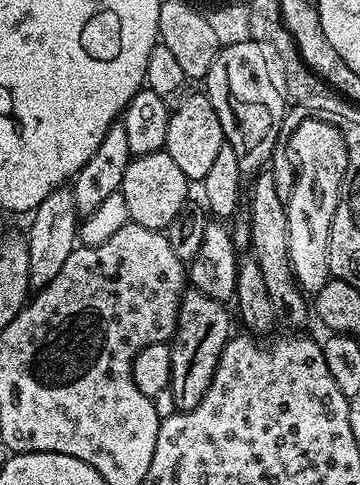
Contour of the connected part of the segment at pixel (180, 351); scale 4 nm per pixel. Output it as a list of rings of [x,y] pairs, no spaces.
[[[187,289],[182,292],[182,304],[178,310],[178,324],[170,343],[172,353],[172,377],[168,395],[174,398],[174,407],[179,411],[190,411],[208,393],[208,385],[216,373],[220,353],[232,337],[230,315],[227,304],[216,301],[204,293]]]

